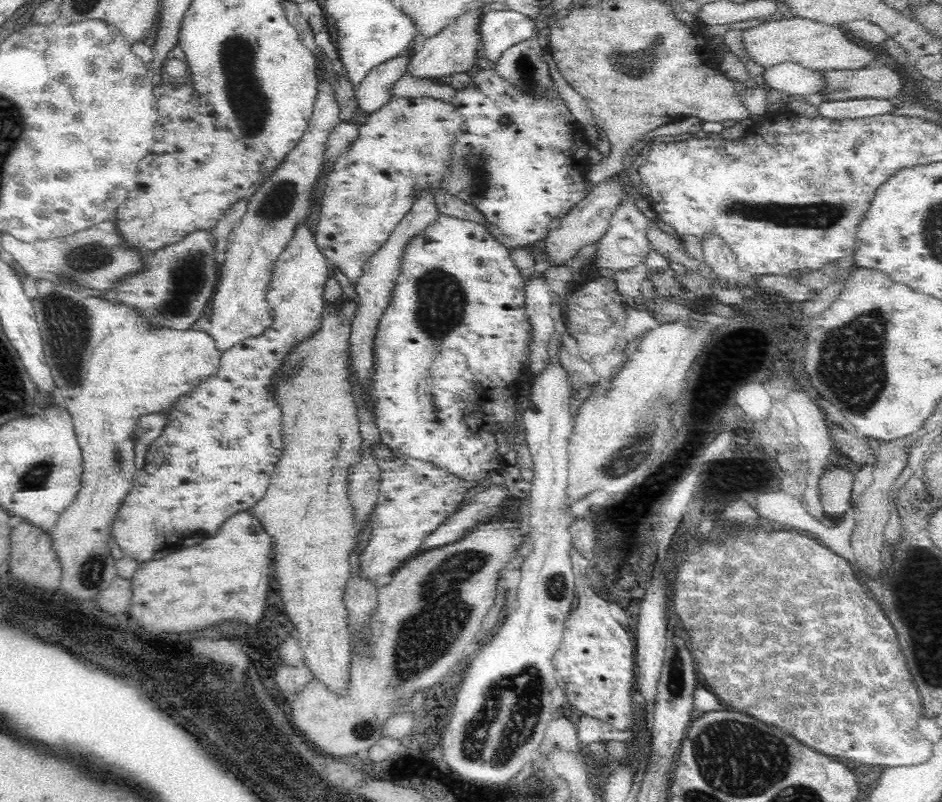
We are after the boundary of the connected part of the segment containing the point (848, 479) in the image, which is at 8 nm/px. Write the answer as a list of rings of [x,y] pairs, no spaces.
[[[840,465],[827,466],[834,472],[826,472],[819,481],[819,494],[822,496],[822,508],[826,514],[844,514],[848,504],[848,492],[852,489],[852,476],[846,470],[836,470]]]

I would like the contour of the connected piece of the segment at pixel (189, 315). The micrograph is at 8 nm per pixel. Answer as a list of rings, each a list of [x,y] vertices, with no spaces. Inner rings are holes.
[[[193,230],[180,240],[168,243],[159,250],[144,254],[138,270],[123,274],[108,290],[97,294],[99,299],[112,306],[122,306],[134,314],[148,330],[188,330],[204,314],[216,286],[218,286],[221,256],[216,249],[216,238],[210,230]]]

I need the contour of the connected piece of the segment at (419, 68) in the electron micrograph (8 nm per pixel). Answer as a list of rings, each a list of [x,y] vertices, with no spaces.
[[[484,3],[476,4],[472,10],[464,10],[462,14],[458,14],[449,26],[442,29],[436,36],[421,41],[407,64],[407,70],[410,71],[411,76],[424,79],[438,78],[470,69],[477,57],[478,48],[481,46],[480,27],[486,12]]]

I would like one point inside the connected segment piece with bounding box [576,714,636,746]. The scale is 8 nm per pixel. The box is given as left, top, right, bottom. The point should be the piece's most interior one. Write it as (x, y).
(589, 729)

